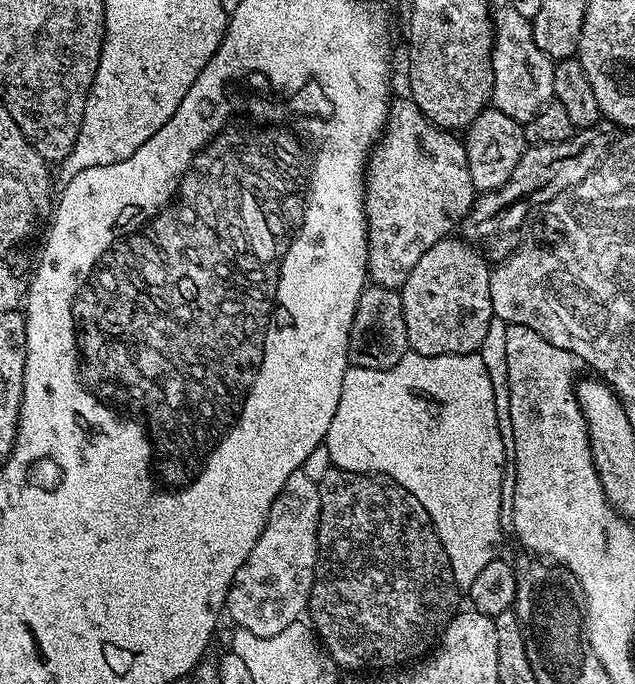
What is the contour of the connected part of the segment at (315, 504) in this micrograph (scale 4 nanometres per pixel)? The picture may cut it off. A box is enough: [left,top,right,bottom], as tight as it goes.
[226,470,319,636]

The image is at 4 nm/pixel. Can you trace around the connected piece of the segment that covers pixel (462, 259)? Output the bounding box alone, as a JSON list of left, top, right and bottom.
[398,238,494,356]

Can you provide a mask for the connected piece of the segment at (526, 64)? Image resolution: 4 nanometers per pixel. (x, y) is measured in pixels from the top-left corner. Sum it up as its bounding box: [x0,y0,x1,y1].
[491,7,554,122]

